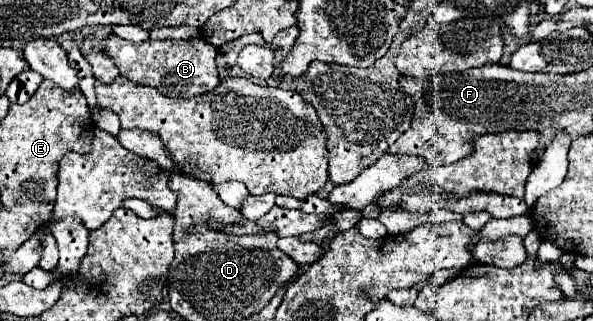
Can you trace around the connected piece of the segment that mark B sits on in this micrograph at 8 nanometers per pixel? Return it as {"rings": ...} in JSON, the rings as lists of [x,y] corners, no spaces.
{"rings":[[[108,36],[102,40],[102,52],[108,54],[118,66],[120,74],[132,82],[154,86],[160,94],[168,98],[194,98],[214,90],[220,84],[220,76],[216,70],[216,48],[208,46],[202,38],[194,40],[144,40],[142,44],[134,44],[122,40],[118,36]]]}

